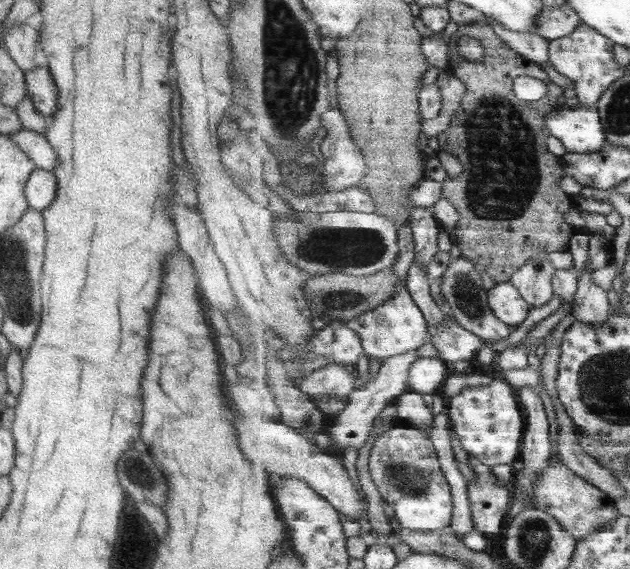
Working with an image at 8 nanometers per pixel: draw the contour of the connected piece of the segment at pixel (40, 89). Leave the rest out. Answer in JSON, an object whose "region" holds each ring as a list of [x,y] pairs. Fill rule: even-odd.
{"region":[[[37,66],[29,72],[25,72],[24,80],[27,87],[26,96],[31,99],[35,110],[49,118],[56,107],[57,89],[47,67]]]}

